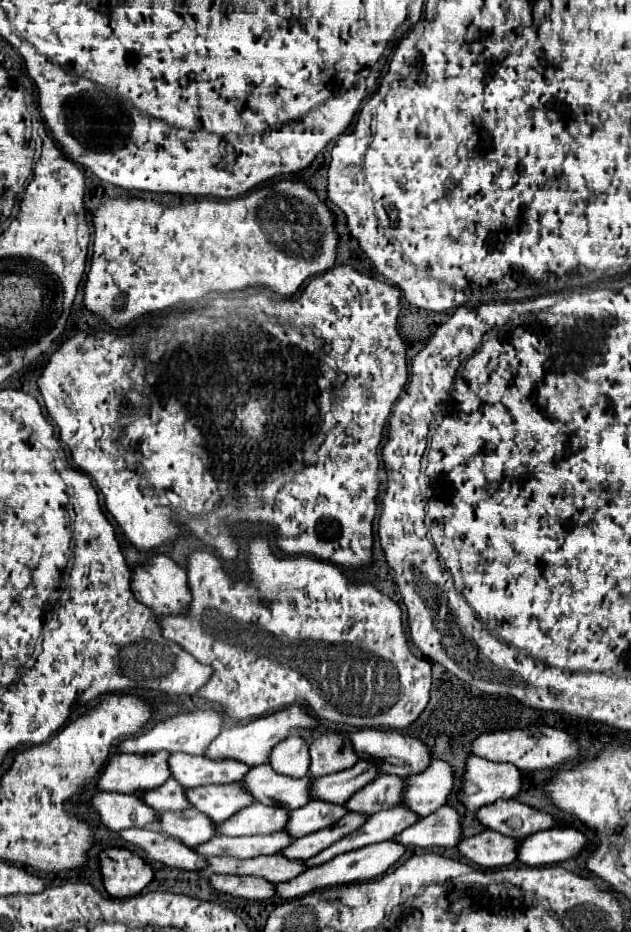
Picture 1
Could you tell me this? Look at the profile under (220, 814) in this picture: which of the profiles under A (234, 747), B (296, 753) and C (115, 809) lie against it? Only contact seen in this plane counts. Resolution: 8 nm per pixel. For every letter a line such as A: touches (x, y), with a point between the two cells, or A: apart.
A: apart
B: apart
C: apart

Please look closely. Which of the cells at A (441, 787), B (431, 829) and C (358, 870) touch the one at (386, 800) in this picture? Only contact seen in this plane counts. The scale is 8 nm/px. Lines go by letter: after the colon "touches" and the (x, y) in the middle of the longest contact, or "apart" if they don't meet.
A: touches (403, 791)
B: apart
C: apart

